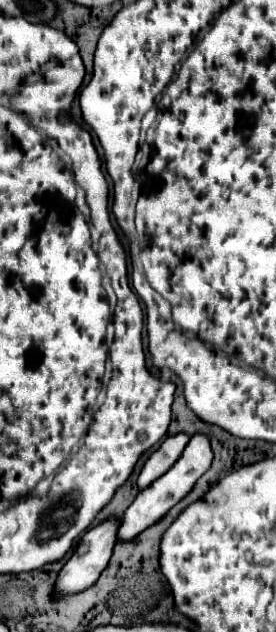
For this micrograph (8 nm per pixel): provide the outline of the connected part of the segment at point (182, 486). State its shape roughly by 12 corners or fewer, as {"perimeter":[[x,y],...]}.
{"perimeter":[[210,437],[180,459],[126,509],[120,539],[160,521],[212,465]]}

